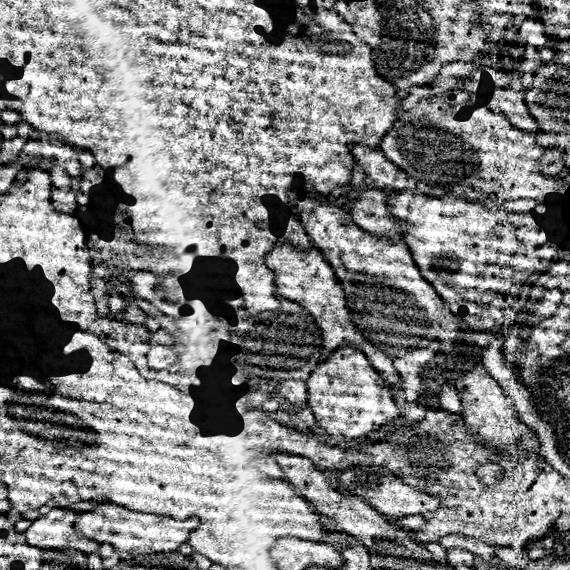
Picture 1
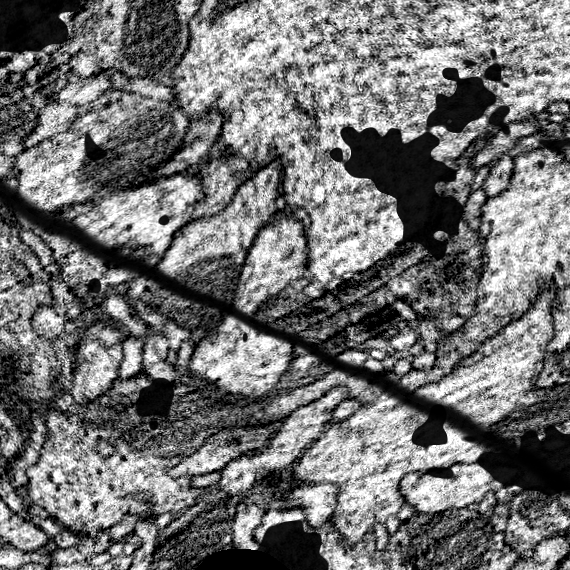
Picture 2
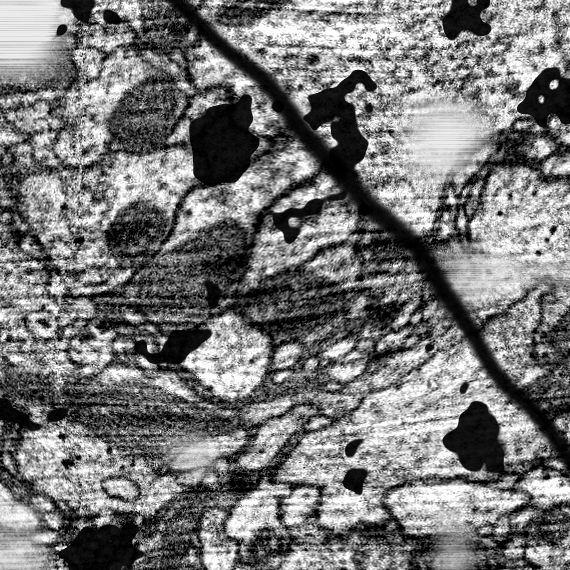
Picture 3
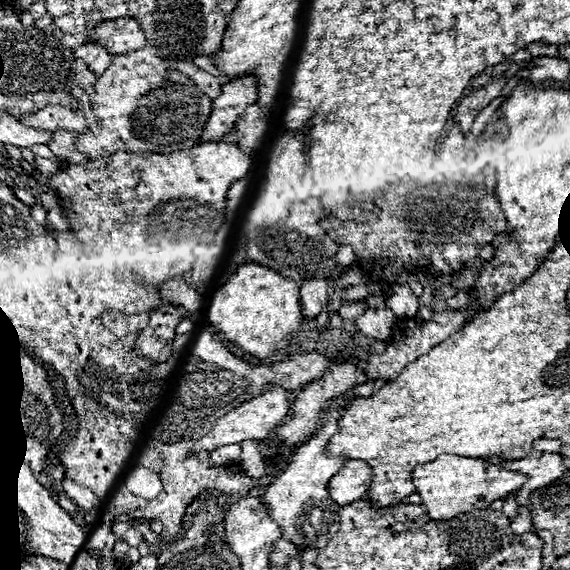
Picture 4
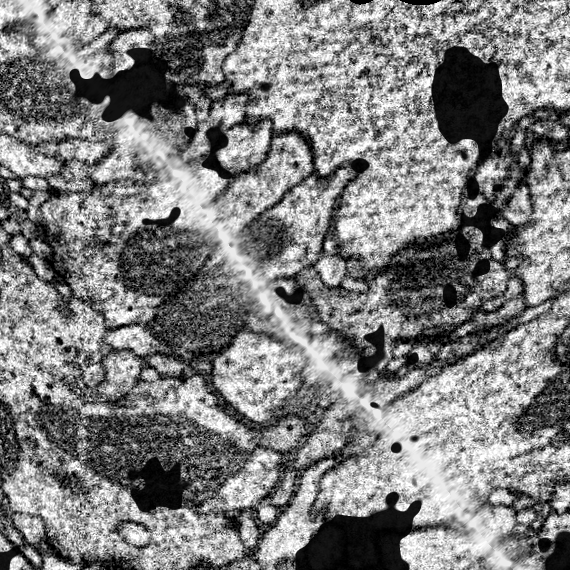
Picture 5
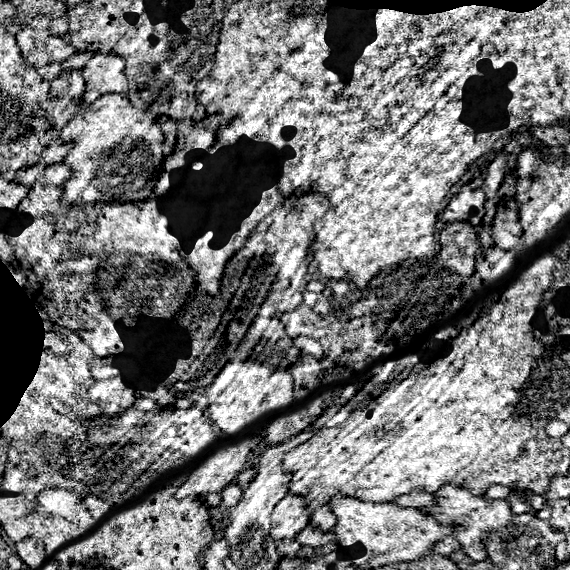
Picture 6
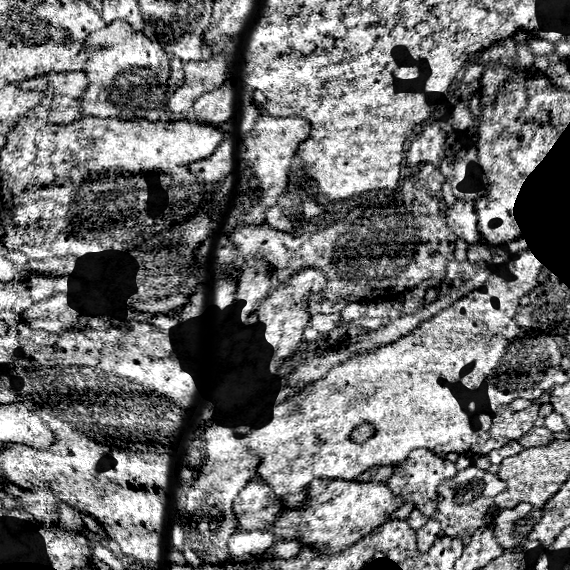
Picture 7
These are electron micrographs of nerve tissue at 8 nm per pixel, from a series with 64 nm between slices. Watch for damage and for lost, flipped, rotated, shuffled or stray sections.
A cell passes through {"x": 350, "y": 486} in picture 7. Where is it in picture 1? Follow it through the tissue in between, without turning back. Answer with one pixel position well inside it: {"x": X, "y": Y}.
{"x": 140, "y": 535}

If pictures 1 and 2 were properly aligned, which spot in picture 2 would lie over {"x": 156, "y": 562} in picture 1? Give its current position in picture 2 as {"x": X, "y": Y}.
{"x": 441, "y": 517}

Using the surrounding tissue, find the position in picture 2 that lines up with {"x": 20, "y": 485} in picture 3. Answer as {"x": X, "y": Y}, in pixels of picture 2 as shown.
{"x": 30, "y": 506}

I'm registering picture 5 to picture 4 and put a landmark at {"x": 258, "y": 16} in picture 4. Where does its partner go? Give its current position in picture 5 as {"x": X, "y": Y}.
{"x": 253, "y": 43}

